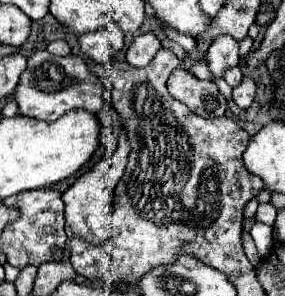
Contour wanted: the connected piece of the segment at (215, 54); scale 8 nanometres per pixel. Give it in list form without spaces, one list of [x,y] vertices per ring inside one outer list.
[[[219,39],[215,41],[205,57],[207,69],[213,75],[213,81],[225,77],[225,71],[239,65],[239,43],[233,39]]]

